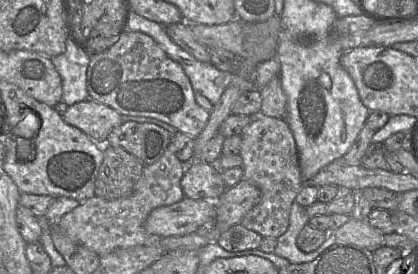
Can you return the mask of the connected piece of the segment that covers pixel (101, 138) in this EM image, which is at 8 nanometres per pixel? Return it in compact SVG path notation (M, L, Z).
M91 99L68 106L62 118L100 145L106 145L109 133L122 124L119 112Z

